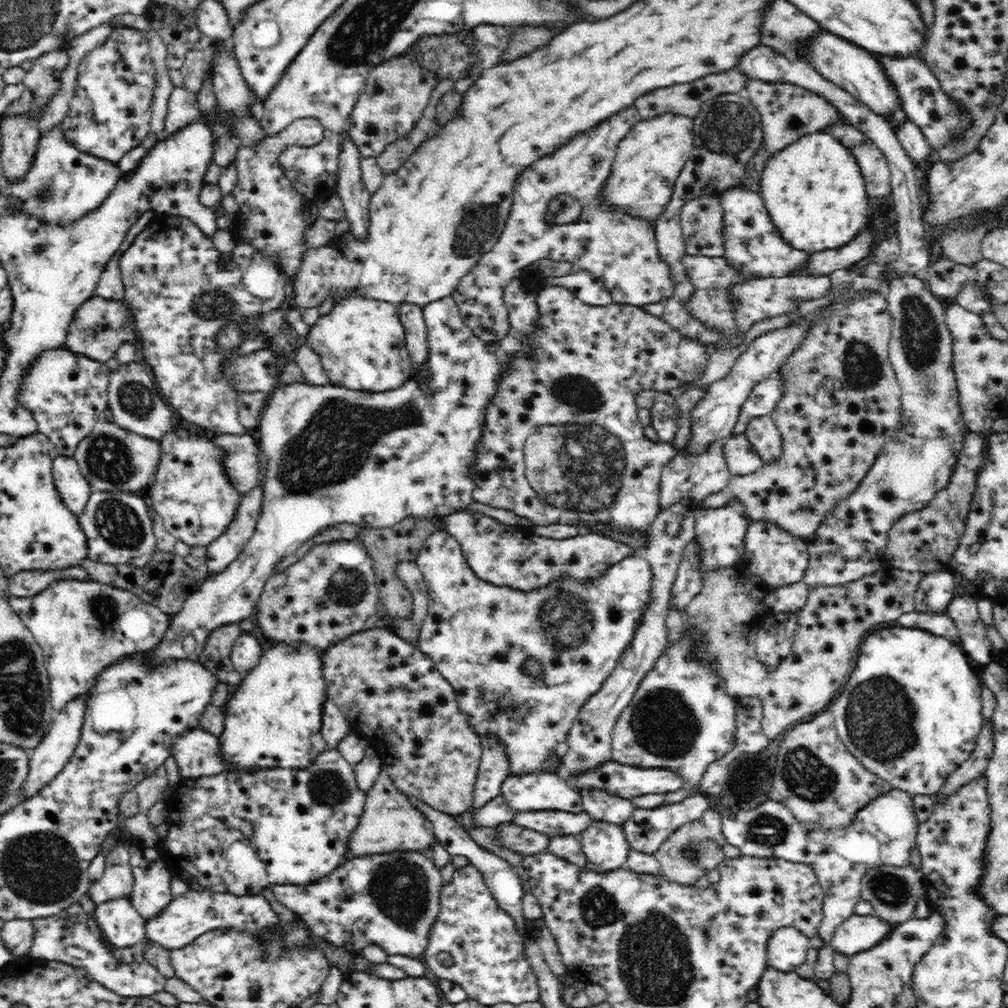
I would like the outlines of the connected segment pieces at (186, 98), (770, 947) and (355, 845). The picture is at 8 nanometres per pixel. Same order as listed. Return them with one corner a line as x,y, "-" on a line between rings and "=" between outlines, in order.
174,88
170,94
166,118
167,137
180,133
183,129
197,124
201,120
200,109
197,108
196,93
186,88
=
794,927
777,928
767,942
767,965
794,971
806,958
810,939
=
382,764
380,776
378,775
373,788
365,796
365,805
360,820
358,820
358,825
354,827
346,843
346,860
389,853
395,849
429,853
431,844
435,842
436,836
433,832
432,823
424,819
424,815
416,810
408,797
396,788
388,774
386,765

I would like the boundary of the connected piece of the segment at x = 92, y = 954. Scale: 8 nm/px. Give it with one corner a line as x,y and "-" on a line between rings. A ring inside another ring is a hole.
80,903
71,904
58,914
33,919
32,923
34,923
34,942
30,948
30,956
33,958
86,967
90,979
126,998
150,998
165,990
167,977
160,974
156,967
146,962
134,961
126,964
112,956
95,920
82,910

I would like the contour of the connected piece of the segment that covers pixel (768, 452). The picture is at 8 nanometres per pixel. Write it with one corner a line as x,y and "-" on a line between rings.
771,415
753,418
748,423
745,433
764,462
771,461
779,453
781,436

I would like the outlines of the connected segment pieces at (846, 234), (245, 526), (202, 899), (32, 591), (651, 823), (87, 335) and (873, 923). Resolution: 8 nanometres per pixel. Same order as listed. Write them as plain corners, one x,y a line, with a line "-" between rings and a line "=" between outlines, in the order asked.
812,132
772,152
758,181
772,224
786,244
809,255
844,248
868,220
870,198
854,155
833,134
=
256,483
248,492
241,493
234,518
217,540
207,546
207,569
210,575
220,573
240,556
253,536
262,506
262,485
=
188,889
182,896
173,897
157,915
145,919
145,939
172,950
186,946
194,937
214,927
249,929
254,931
254,935
262,936
266,931
270,932
271,926
276,923
280,923
278,914
272,909
270,901
260,894
236,896
=
76,566
74,568
62,568
62,570
28,570
18,572
18,574
8,578
8,592
20,598
36,596
62,578
78,578
80,581
90,581
84,570
=
695,792
692,796
684,798
680,803
669,804
655,809
638,808
635,816
622,825
622,829
624,829
624,834
628,839
628,843
630,843
631,850
653,855
658,852
658,849
670,834
678,830
682,825
700,818
705,810
708,810
708,798
=
90,297
74,315
70,323
64,348
70,352
87,356
92,360
105,363
111,356
116,355
118,346
122,342
136,343
138,332
135,328
132,311
123,300
=
854,913
834,929
828,946
852,959
860,952
876,947
886,936
890,936
898,925
876,915
860,916

